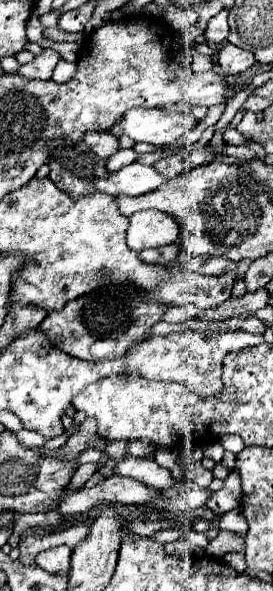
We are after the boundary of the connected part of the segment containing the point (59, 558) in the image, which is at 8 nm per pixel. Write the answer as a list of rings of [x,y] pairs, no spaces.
[[[57,547],[37,553],[35,563],[37,567],[49,571],[49,573],[69,573],[69,561],[71,561],[71,549]]]

